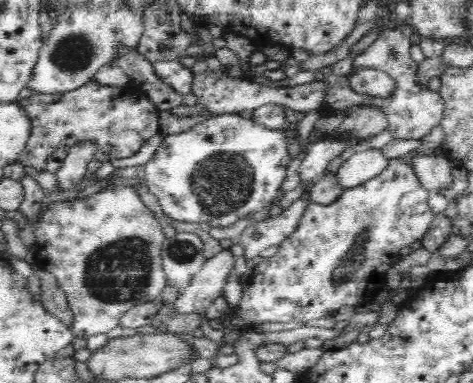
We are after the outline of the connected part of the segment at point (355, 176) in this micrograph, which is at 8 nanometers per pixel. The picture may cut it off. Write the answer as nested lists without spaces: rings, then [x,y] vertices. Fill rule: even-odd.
[[[368,147],[348,157],[336,170],[334,177],[343,191],[348,190],[382,172],[386,161],[379,147]]]

